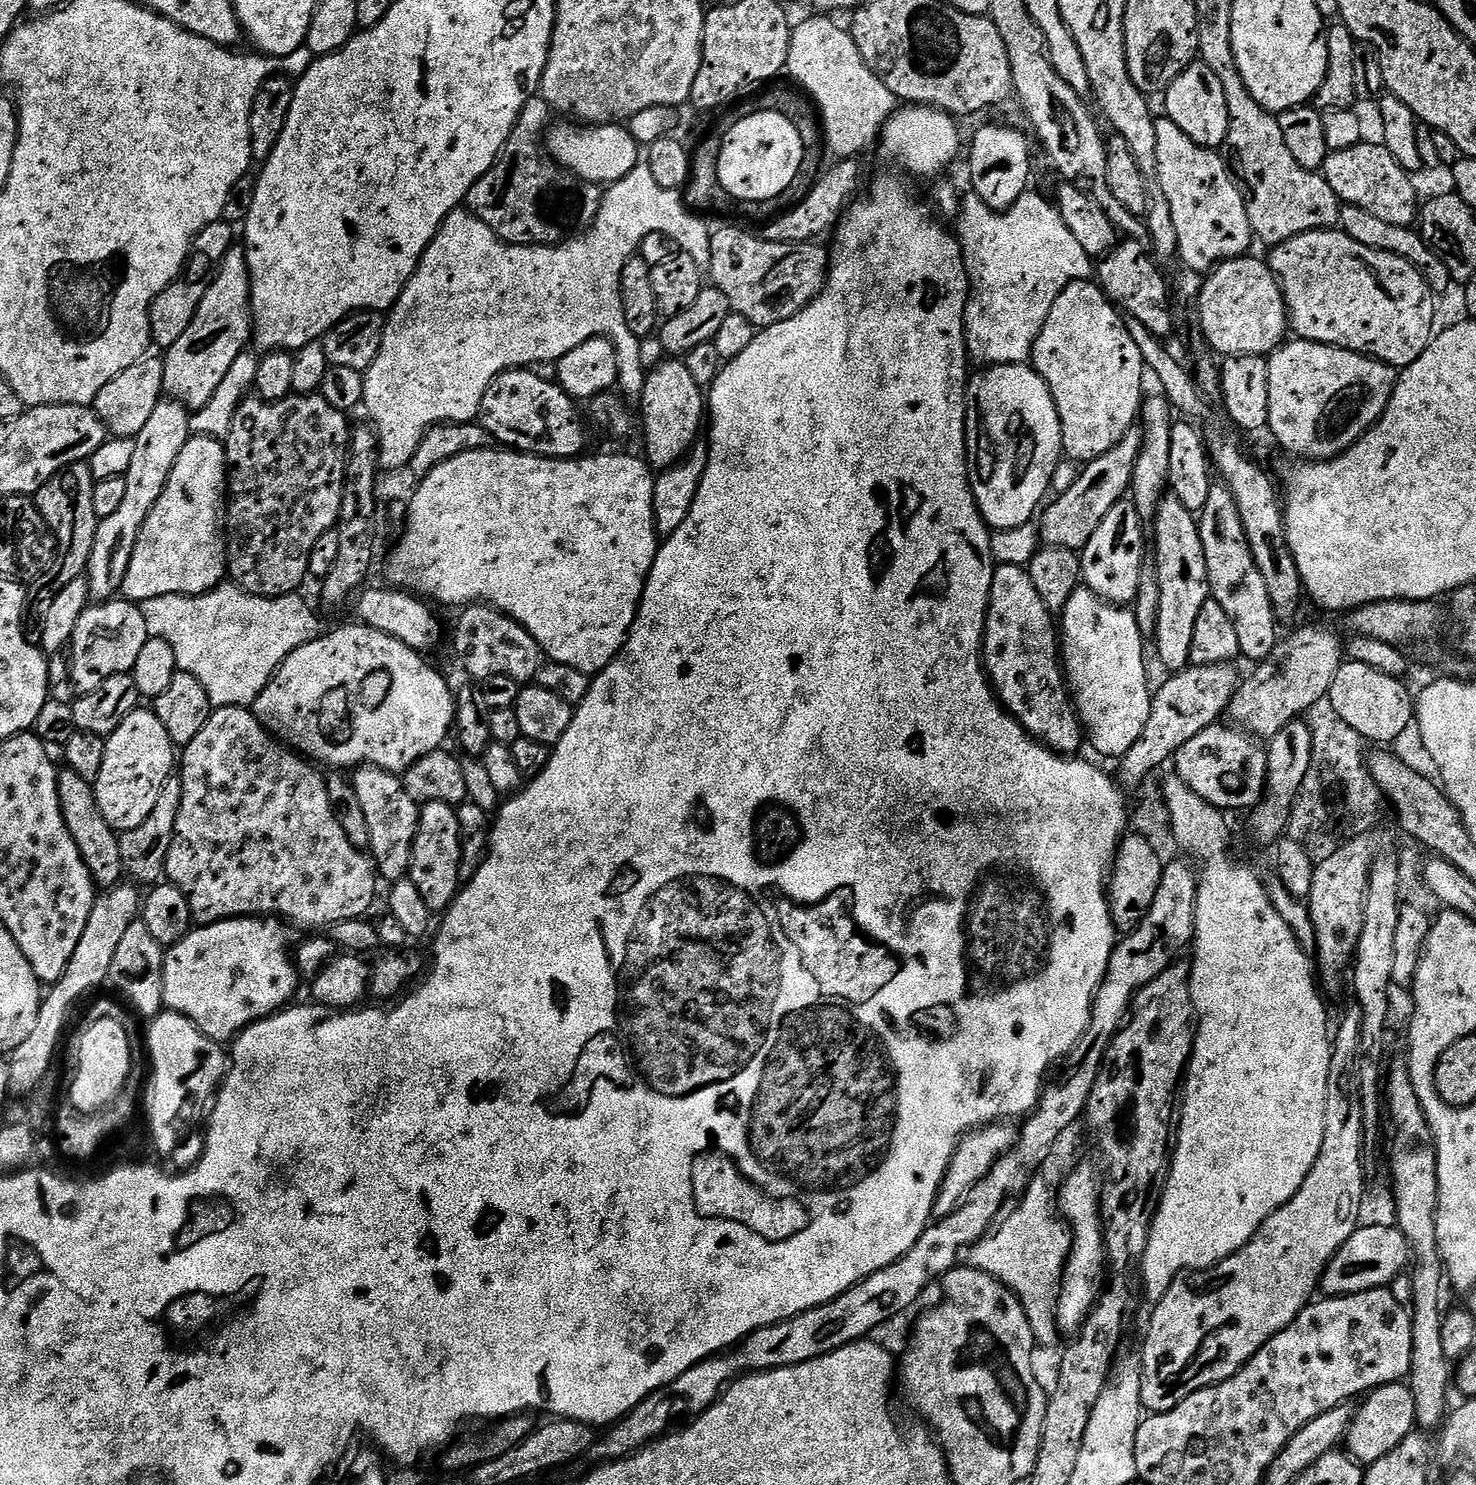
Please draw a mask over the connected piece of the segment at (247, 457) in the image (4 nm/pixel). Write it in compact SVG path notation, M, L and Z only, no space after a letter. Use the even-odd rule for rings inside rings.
M293 394L285 400L262 400L245 398L234 414L230 430L224 444L224 452L228 456L228 482L226 485L226 572L231 583L249 592L251 596L291 596L303 580L309 579L308 563L310 550L314 550L314 542L322 538L322 534L333 531L340 523L342 510L342 490L344 475L348 465L348 442L352 438L352 428L348 424L349 417L343 412L334 410L330 402L319 394Z

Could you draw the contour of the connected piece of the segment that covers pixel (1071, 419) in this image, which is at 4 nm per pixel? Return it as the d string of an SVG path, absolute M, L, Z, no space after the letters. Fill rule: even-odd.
M1079 280L1058 294L1054 306L1050 306L1050 318L1046 318L1046 326L1042 326L1042 334L1038 334L1034 342L1030 364L1044 379L1054 398L1062 426L1063 455L1069 461L1087 462L1098 459L1110 451L1137 423L1140 406L1146 396L1145 362L1137 343L1124 329L1121 313L1104 295L1099 283Z

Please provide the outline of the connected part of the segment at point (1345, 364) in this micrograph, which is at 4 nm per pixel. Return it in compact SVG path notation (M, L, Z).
M1293 339L1285 342L1267 357L1268 373L1270 374L1270 414L1268 415L1267 431L1292 455L1292 458L1299 458L1304 462L1319 462L1321 460L1332 460L1342 455L1346 450L1353 448L1357 442L1368 433L1373 426L1384 416L1386 406L1390 402L1392 392L1396 388L1398 379L1397 369L1384 364L1380 360L1374 360L1371 356L1364 356L1361 352L1351 352L1348 348L1336 348L1333 344L1316 344L1312 340Z

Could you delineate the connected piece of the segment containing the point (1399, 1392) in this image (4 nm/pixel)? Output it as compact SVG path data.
M1407 1383L1385 1384L1383 1388L1367 1393L1364 1402L1361 1408L1355 1409L1352 1417L1352 1425L1346 1437L1346 1452L1353 1460L1367 1466L1390 1454L1394 1446L1413 1435L1417 1422L1414 1414L1414 1396Z

